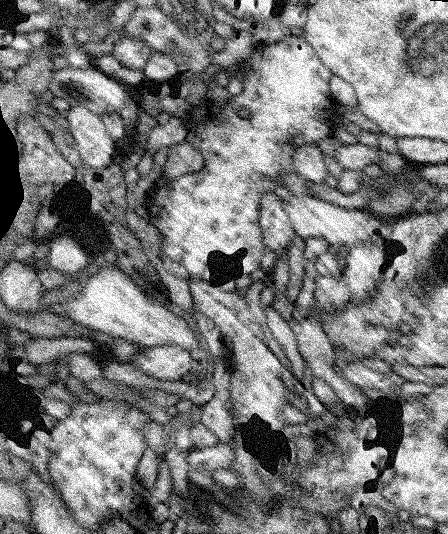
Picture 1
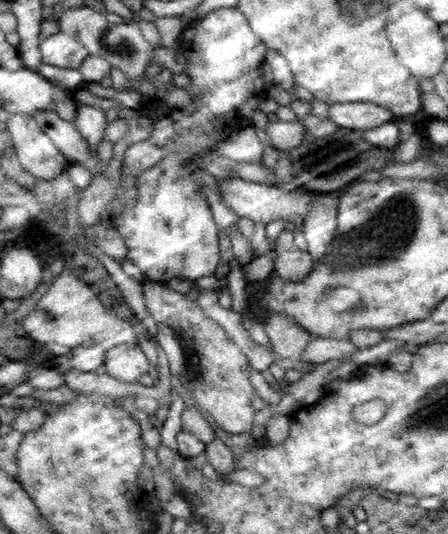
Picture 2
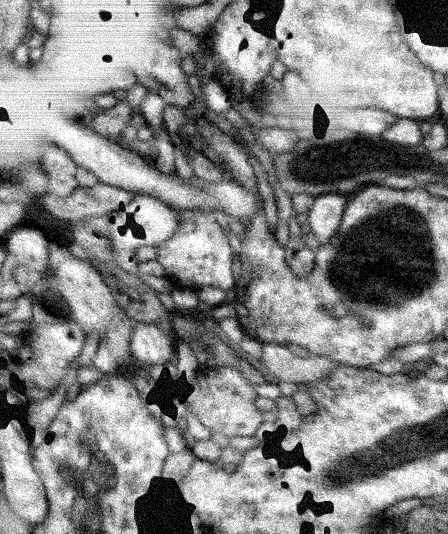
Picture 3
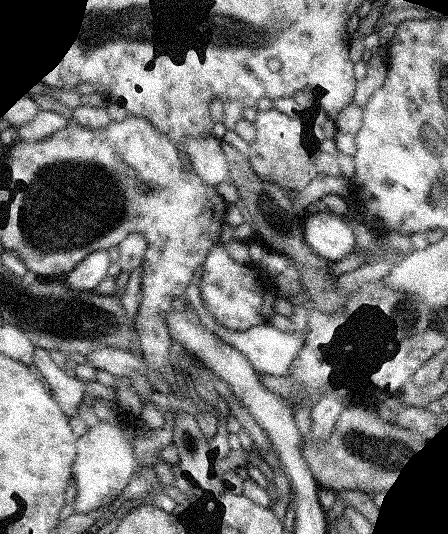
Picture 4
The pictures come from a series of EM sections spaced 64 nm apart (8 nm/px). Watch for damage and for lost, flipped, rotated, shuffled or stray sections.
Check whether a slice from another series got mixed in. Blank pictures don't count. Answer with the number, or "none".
none

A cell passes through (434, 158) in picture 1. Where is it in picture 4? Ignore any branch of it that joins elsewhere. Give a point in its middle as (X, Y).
(10, 341)

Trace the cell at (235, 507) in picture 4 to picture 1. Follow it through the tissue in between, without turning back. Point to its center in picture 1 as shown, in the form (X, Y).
(132, 53)

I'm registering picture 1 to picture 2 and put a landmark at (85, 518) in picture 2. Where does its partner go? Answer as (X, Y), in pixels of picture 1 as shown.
(94, 511)

